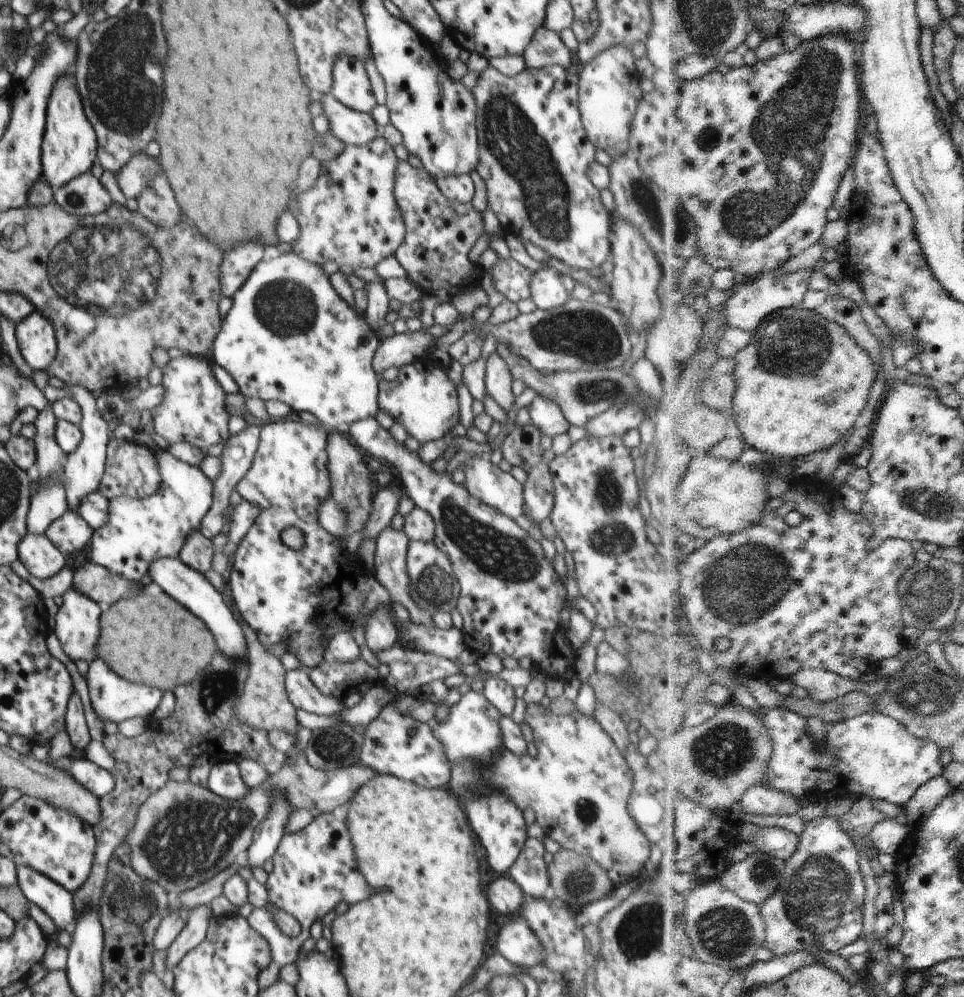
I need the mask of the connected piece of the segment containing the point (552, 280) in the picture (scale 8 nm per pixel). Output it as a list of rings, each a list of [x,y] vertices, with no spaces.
[[[548,266],[533,272],[530,289],[534,305],[544,311],[563,306],[569,298],[558,272]]]

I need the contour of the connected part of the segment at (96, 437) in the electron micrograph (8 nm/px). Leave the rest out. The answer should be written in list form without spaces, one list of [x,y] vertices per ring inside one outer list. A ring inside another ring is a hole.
[[[63,384],[62,388],[54,388],[47,385],[43,390],[43,394],[47,402],[56,403],[64,398],[72,398],[78,402],[82,412],[82,421],[79,428],[82,432],[82,440],[74,452],[68,453],[67,464],[63,469],[63,487],[65,490],[69,511],[78,510],[80,502],[84,496],[88,496],[90,492],[99,490],[100,482],[104,475],[104,466],[106,463],[106,448],[108,448],[110,440],[110,430],[108,430],[108,422],[104,420],[97,406],[97,398],[94,398],[92,392],[89,392],[82,385]]]

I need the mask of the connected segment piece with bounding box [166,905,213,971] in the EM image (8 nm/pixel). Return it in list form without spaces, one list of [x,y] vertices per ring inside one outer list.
[[[200,905],[189,912],[186,926],[168,948],[166,971],[176,967],[188,952],[205,941],[212,919],[211,905]]]

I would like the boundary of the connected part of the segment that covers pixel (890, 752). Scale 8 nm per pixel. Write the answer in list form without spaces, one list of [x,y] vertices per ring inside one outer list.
[[[780,707],[779,709],[763,708],[760,713],[756,714],[765,722],[765,725],[768,726],[776,743],[775,756],[772,757],[771,760],[771,768],[769,769],[767,782],[763,784],[770,785],[772,788],[777,788],[778,790],[797,796],[802,806],[806,806],[812,799],[830,802],[833,798],[848,796],[855,798],[872,797],[873,799],[882,799],[905,808],[906,804],[916,796],[916,793],[924,784],[930,782],[934,777],[944,774],[943,752],[941,746],[937,742],[920,738],[919,736],[912,734],[912,731],[903,722],[900,722],[900,720],[894,718],[892,715],[887,715],[880,711],[874,710],[871,713],[832,726],[828,733],[828,738],[824,743],[817,743],[815,740],[812,740],[811,730],[808,724],[810,718],[805,717],[801,713]]]

